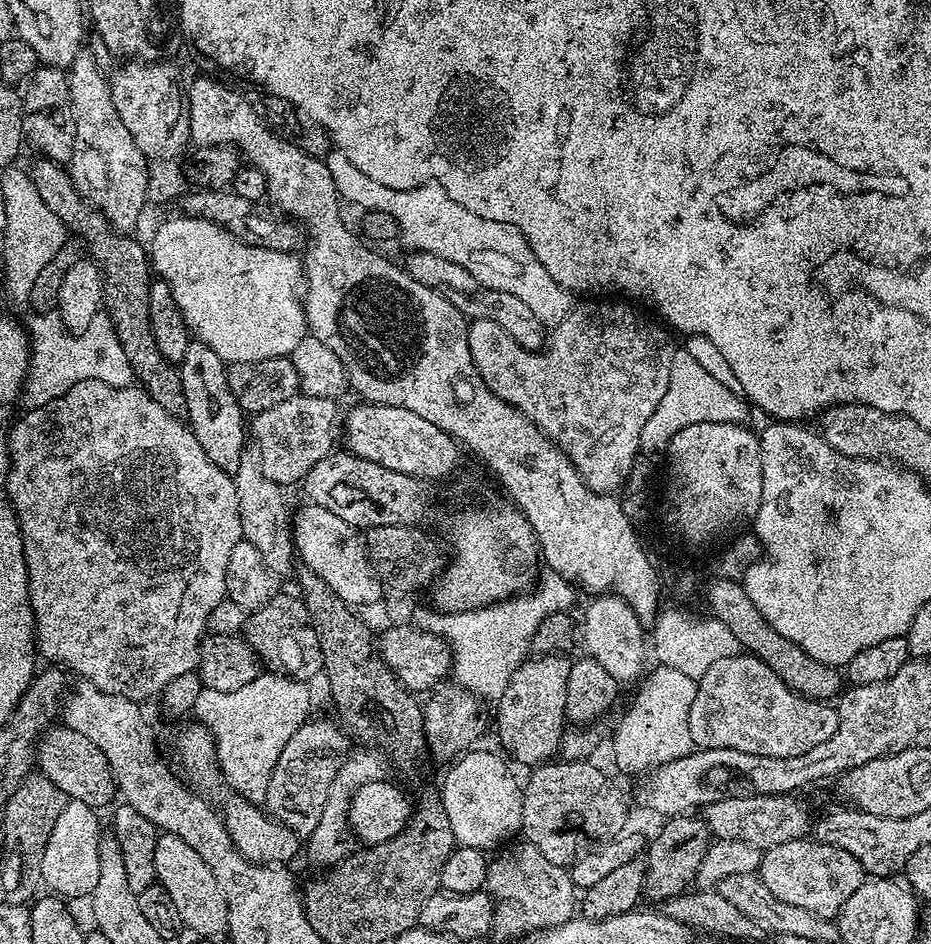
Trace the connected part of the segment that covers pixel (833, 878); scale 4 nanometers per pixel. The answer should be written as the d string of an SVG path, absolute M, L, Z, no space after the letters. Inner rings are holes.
M814 838L782 842L782 846L767 849L761 855L758 875L762 882L766 882L774 898L782 898L782 902L790 902L790 906L802 906L802 910L810 910L810 914L818 914L827 920L839 917L842 906L846 906L846 898L857 892L866 879L864 867L858 858L854 858L854 854L846 854L846 850L823 844Z

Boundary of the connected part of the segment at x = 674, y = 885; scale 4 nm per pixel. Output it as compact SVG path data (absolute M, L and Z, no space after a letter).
M699 815L670 816L661 824L664 825L661 826L660 833L653 840L651 837L646 848L646 882L644 883L644 896L657 902L680 895L695 881L698 870L702 866L702 858L706 858L706 850L710 843L708 827Z

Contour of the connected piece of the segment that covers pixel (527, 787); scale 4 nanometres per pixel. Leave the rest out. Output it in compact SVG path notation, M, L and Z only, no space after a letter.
M585 758L542 764L531 769L532 777L523 785L523 835L555 864L570 866L582 854L616 839L629 827L628 804L619 786L592 762Z

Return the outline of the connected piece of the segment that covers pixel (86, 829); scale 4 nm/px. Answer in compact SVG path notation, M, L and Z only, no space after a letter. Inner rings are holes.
M68 800L62 806L62 814L50 830L50 842L46 842L46 854L42 854L41 881L48 884L53 893L61 898L91 896L98 886L98 858L100 857L100 820L97 809L86 806L86 802Z

